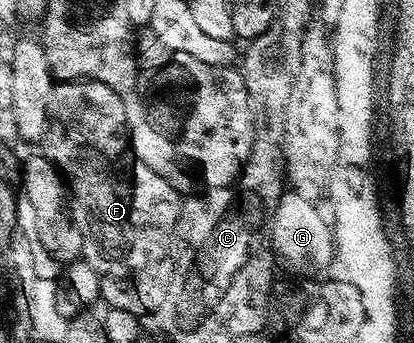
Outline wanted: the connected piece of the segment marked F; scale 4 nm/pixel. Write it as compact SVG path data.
M80 80L77 82L58 82L53 85L49 106L49 129L48 143L50 142L49 155L58 166L58 171L62 173L62 179L66 181L68 189L68 207L71 219L79 228L83 236L83 248L81 259L85 260L89 266L99 276L99 290L101 299L107 300L107 305L116 310L128 310L132 315L139 318L145 317L145 312L157 313L164 306L164 298L168 294L168 286L174 281L174 266L176 263L175 253L172 245L176 240L176 229L178 220L182 216L183 197L178 189L174 188L156 170L144 166L134 156L134 150L130 146L130 137L126 130L126 102L118 93L113 92L108 86L104 86L95 80Z

